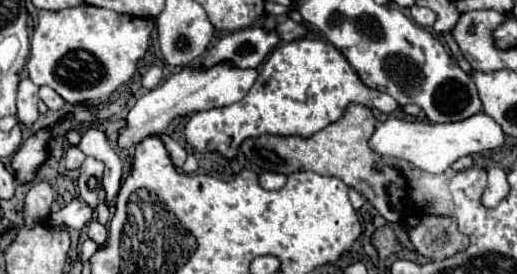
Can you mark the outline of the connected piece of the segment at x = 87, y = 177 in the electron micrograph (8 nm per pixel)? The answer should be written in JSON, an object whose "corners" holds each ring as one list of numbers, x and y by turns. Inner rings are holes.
{"corners":[[86,157,86,161,80,167,80,177,78,177,78,189,80,197,92,205,98,205,98,191,102,189,102,163,94,157]]}

